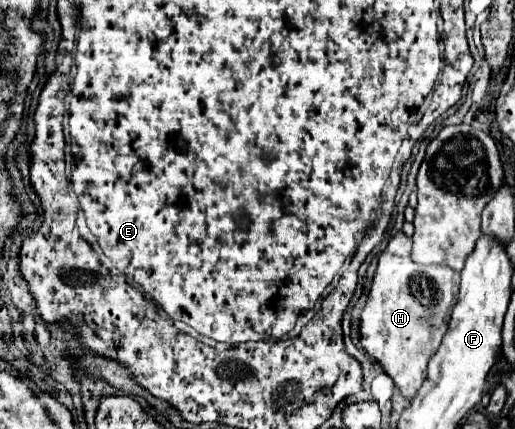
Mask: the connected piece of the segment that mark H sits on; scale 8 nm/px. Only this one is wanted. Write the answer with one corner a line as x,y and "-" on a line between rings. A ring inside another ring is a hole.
404,232
394,234
380,254
372,280
368,302
360,316
362,348
382,364
394,380
400,394
408,400
426,380
426,364
446,334
446,324
454,302
458,300
458,278
450,266
422,266
410,258
412,238

